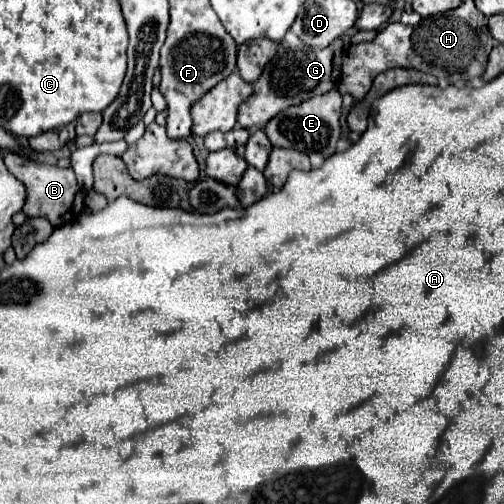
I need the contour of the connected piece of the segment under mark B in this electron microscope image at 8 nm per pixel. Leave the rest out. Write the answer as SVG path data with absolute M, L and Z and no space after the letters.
M10 151L4 153L4 163L6 163L8 171L26 185L28 197L26 197L26 205L22 211L28 217L46 217L54 227L60 227L60 225L76 219L76 213L72 213L72 207L76 201L76 193L80 193L80 187L76 183L72 169L60 169L54 165L34 163L16 153L10 153Z

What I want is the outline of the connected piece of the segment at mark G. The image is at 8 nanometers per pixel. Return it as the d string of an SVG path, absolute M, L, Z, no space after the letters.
M336 39L326 49L312 49L308 45L302 45L298 49L284 49L278 55L274 55L274 59L270 59L270 63L264 67L260 79L254 83L252 97L240 105L238 123L246 129L266 125L276 113L292 105L298 105L308 97L324 95L336 89L340 77L342 53L344 53L344 43L342 39Z

